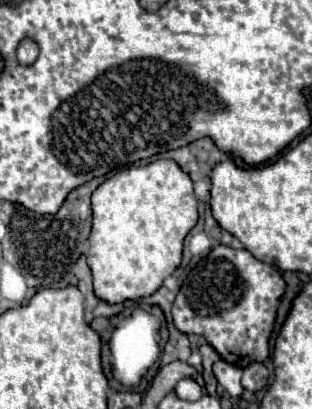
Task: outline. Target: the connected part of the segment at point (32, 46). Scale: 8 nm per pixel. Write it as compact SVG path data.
M23 40L17 48L17 58L19 58L19 64L21 66L31 66L39 56L39 48L33 40Z

